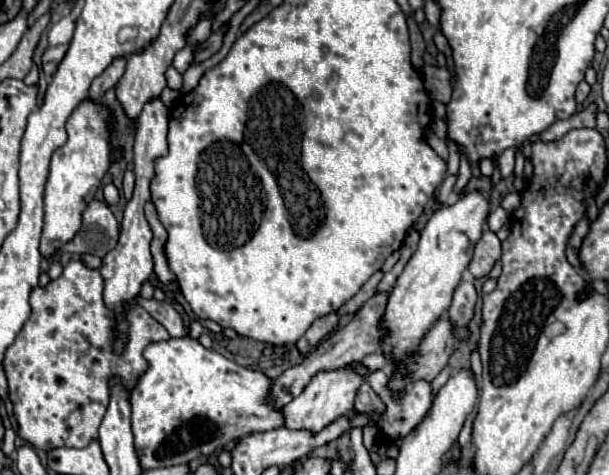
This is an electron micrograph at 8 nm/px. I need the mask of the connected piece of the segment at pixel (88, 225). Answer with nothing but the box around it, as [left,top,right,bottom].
[64,200,120,258]

